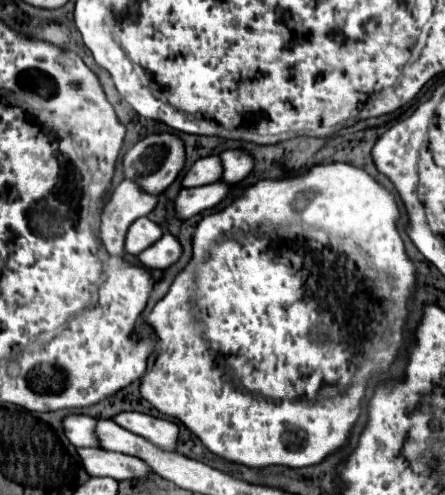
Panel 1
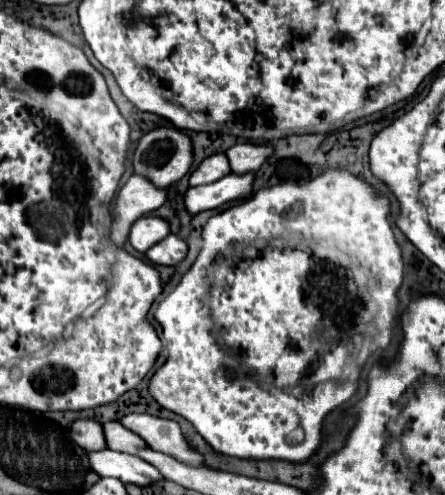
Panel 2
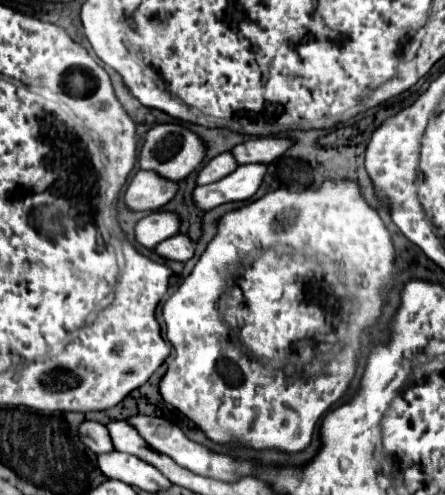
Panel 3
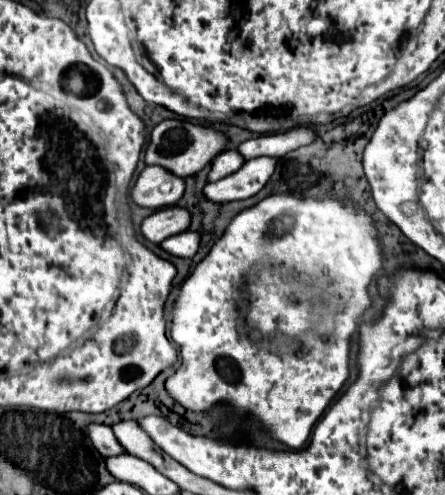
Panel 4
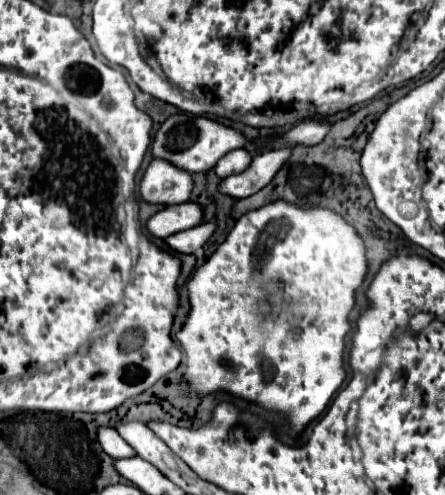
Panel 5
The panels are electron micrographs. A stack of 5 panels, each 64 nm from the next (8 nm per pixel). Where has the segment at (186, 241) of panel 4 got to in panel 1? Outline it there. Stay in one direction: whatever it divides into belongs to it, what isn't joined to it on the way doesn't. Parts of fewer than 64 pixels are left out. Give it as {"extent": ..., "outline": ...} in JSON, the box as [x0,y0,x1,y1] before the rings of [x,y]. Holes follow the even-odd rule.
{"extent":[136,232,182,270],"outline":[[[164,232],[160,240],[156,240],[150,248],[140,252],[136,258],[138,258],[140,266],[144,266],[148,270],[166,270],[180,258],[180,254],[182,254],[182,246],[180,246],[178,238]]]}

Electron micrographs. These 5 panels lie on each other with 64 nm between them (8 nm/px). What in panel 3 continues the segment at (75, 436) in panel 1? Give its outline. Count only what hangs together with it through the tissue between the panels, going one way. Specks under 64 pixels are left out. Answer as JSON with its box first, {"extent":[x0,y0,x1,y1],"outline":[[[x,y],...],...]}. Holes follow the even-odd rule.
{"extent":[78,422,112,454],"outline":[[[82,422],[78,426],[78,436],[80,436],[80,442],[90,448],[92,452],[96,454],[102,454],[102,452],[112,452],[112,440],[110,440],[110,434],[106,430],[104,424],[100,422]]]}

